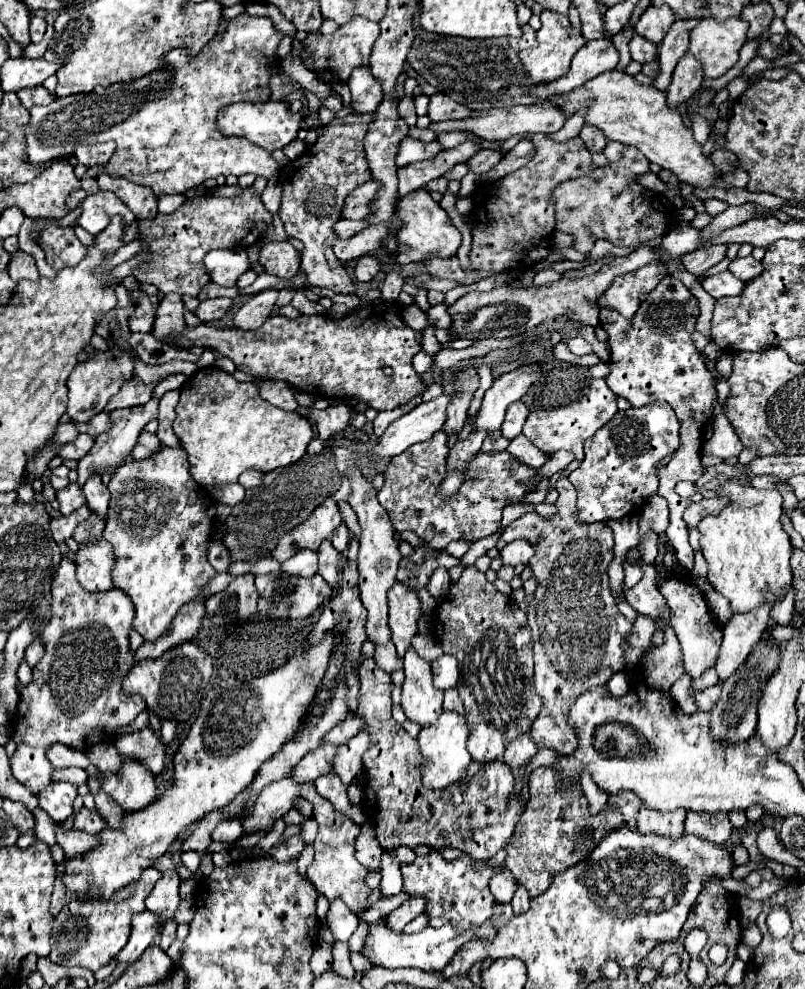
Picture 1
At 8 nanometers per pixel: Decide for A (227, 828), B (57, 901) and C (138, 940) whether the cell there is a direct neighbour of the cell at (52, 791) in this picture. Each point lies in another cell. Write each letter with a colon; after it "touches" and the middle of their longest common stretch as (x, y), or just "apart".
A: apart
B: apart
C: apart

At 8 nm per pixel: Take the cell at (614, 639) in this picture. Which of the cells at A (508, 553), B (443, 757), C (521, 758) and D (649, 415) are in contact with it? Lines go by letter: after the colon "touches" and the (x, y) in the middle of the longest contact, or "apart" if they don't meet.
A: touches (528, 543)
B: apart
C: touches (532, 740)
D: touches (578, 506)

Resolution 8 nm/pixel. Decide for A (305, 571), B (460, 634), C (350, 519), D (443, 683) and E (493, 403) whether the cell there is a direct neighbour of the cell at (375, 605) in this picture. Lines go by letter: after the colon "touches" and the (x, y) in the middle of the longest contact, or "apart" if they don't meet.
A: apart
B: apart
C: touches (356, 518)
D: apart
E: apart

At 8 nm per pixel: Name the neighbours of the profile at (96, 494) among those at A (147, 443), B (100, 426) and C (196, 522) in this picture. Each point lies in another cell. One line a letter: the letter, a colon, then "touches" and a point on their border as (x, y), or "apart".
A: apart
B: apart
C: touches (108, 502)

